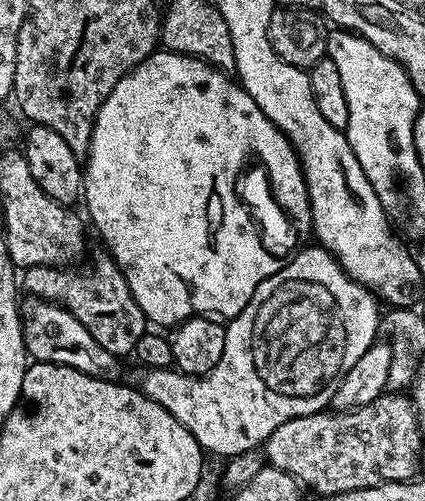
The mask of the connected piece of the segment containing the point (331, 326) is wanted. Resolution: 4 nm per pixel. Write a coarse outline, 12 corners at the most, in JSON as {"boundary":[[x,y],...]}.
{"boundary":[[307,244],[207,374],[137,382],[208,455],[326,411],[381,306]]}

